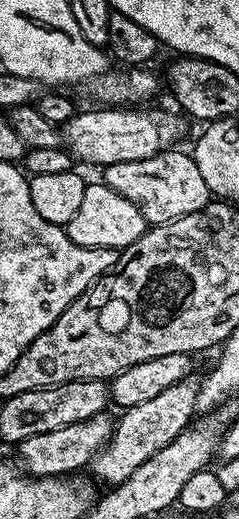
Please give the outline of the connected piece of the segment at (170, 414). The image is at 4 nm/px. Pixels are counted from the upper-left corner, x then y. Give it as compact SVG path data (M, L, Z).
M196 379L180 380L170 389L163 390L163 394L151 398L151 402L124 409L120 413L121 420L119 416L116 421L109 443L91 461L92 475L98 481L106 480L109 486L122 484L127 478L131 478L131 474L135 474L135 470L139 470L139 466L143 466L147 458L163 450L163 446L167 446L183 429L189 427L197 412L198 389Z

